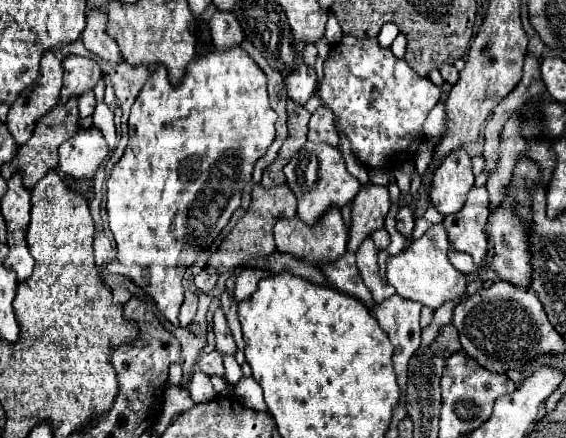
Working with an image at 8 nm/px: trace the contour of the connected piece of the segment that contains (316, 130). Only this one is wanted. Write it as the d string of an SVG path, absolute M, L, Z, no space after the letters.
M320 105L316 109L316 113L312 115L308 139L314 143L328 143L332 147L338 145L340 137L338 137L338 131L334 127L334 115L326 105Z

